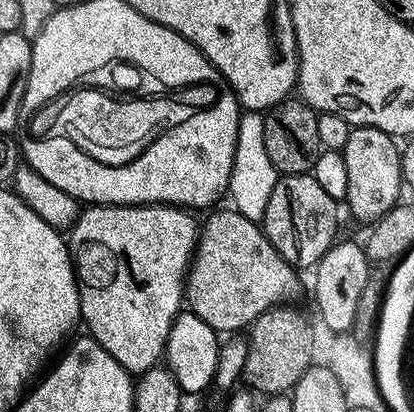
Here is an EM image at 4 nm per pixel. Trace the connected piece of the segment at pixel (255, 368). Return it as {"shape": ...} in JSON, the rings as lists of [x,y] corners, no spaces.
{"shape":[[[278,306],[265,311],[251,324],[248,331],[248,334],[250,333],[249,336],[247,335],[248,356],[243,370],[243,378],[245,382],[250,383],[247,384],[254,391],[259,390],[265,396],[281,396],[290,393],[295,383],[313,364],[311,358],[312,321],[308,316],[306,318],[303,313],[291,307],[295,306]]]}

